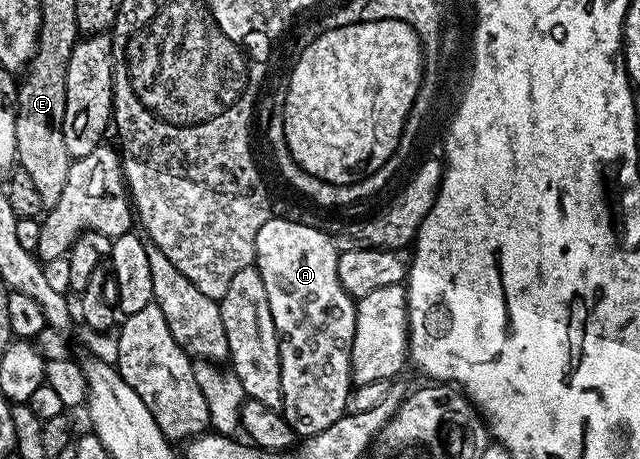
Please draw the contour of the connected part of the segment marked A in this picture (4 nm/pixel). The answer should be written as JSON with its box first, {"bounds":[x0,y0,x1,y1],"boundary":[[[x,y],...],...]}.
{"bounds":[254,215,356,439],"boundary":[[[280,215],[269,216],[266,223],[258,231],[256,240],[256,260],[254,267],[262,275],[262,283],[266,287],[266,299],[270,303],[270,315],[274,319],[276,336],[280,339],[280,374],[282,375],[282,399],[284,400],[283,414],[286,423],[292,428],[293,434],[297,438],[303,439],[318,435],[318,431],[326,431],[330,423],[334,423],[339,417],[343,417],[350,405],[350,398],[354,388],[352,380],[352,364],[350,363],[350,351],[354,343],[354,327],[356,326],[356,301],[338,283],[338,259],[340,253],[336,245],[323,233],[323,228],[315,225],[303,225],[299,221],[289,221],[287,216]]]}

